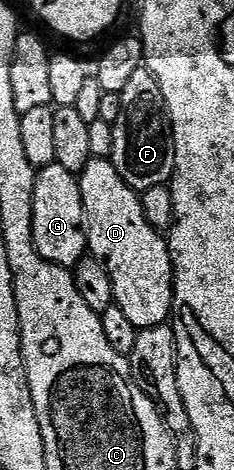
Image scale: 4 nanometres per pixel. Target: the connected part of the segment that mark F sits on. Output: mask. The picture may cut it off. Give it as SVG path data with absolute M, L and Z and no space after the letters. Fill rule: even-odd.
M140 68L130 77L129 84L120 94L120 104L120 116L110 131L111 163L117 168L121 180L136 192L166 187L175 175L175 139L171 136L165 96L150 70Z

